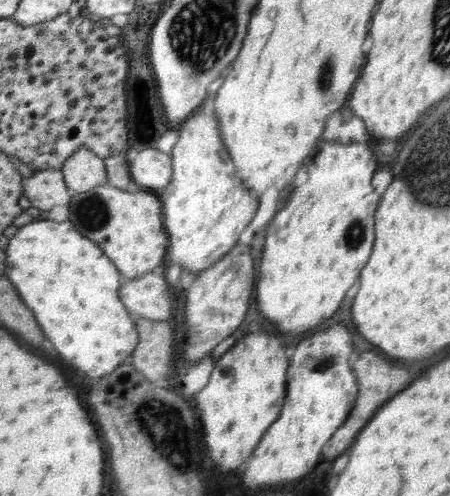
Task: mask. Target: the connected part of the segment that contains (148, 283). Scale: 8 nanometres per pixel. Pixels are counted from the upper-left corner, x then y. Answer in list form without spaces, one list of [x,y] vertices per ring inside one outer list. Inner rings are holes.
[[[163,264],[150,273],[144,273],[138,279],[123,279],[118,296],[120,296],[120,301],[134,318],[142,317],[142,319],[152,321],[173,322],[172,309],[174,309],[177,292],[172,289],[169,290],[165,270],[166,266]]]

